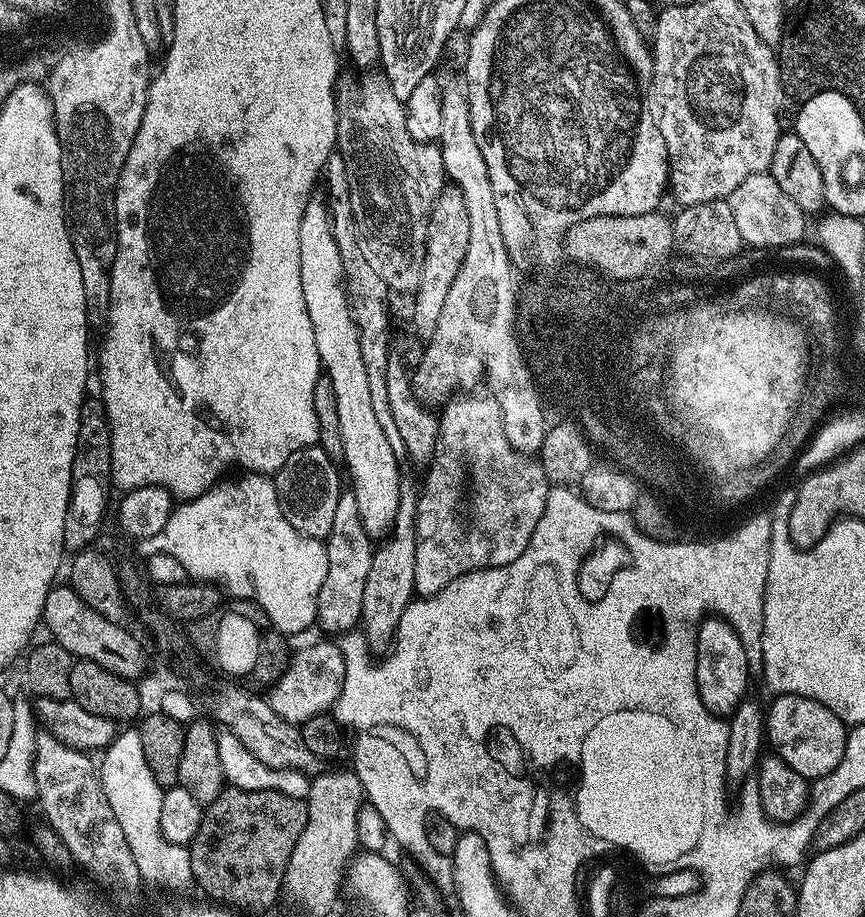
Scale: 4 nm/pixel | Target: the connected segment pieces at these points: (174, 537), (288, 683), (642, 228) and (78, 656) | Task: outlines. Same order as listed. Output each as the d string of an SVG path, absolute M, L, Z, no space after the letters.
M240 474L237 480L221 479L192 500L177 503L170 514L170 522L162 526L154 538L139 541L141 557L159 552L180 562L193 580L219 586L225 593L240 600L253 600L264 611L271 627L281 634L304 632L316 624L318 590L326 582L328 549L321 541L303 536L282 514L278 506L276 485L264 474Z
M312 644L289 659L276 683L267 689L268 705L286 722L297 726L310 718L323 716L335 705L344 685L344 656L333 644Z
M657 210L641 216L599 216L578 222L564 233L563 255L572 252L576 260L584 260L584 264L608 272L608 276L640 276L656 260L664 260L664 252L670 250L668 240L672 240L674 230L668 232L668 225L672 220L662 213Z
M57 583L46 594L46 606L42 617L43 627L48 627L48 632L55 643L62 645L76 660L89 660L98 662L98 666L106 666L119 676L136 678L145 671L144 652L140 644L127 632L124 624L106 622L98 610L90 610L82 598L67 583Z

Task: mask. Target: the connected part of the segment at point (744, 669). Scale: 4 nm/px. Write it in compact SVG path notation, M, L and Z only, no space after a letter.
M712 614L700 621L700 627L696 630L696 681L702 706L706 706L706 710L710 710L715 716L728 718L746 694L744 690L748 686L748 652L744 649L739 634L724 620L727 619Z

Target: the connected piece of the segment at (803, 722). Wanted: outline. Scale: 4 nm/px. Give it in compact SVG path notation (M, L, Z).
M780 694L775 699L772 705L767 705L764 722L767 743L773 748L771 751L808 782L830 774L841 761L849 729L833 712L810 698Z

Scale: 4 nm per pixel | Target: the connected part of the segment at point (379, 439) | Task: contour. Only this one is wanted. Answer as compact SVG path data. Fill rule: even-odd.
M313 194L304 201L302 222L298 226L298 254L300 255L300 273L302 274L302 298L306 298L306 314L310 314L310 326L314 326L314 342L318 346L320 366L323 375L330 378L334 385L334 402L338 402L338 430L342 434L342 457L346 476L352 479L350 490L358 501L358 514L362 514L362 526L366 526L366 534L373 538L383 537L391 531L400 501L398 457L390 448L389 439L383 434L381 424L373 411L370 399L369 381L366 378L366 366L362 362L362 346L358 338L358 330L354 318L350 314L348 292L344 288L342 274L342 257L338 254L338 242L334 242L332 219L328 213L325 197Z

